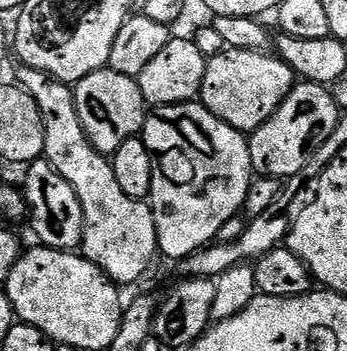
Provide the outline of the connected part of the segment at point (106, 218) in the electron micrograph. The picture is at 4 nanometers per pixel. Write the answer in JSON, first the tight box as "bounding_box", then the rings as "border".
{"bounding_box":[17,67,159,287],"border":[[[26,67],[20,68],[20,70],[19,78],[17,78],[19,88],[27,92],[41,111],[41,119],[45,127],[43,157],[53,168],[61,171],[61,176],[69,182],[73,191],[77,191],[77,199],[83,208],[85,231],[81,246],[82,256],[91,261],[108,279],[120,287],[126,287],[126,285],[133,284],[134,281],[141,280],[159,253],[159,236],[150,204],[147,201],[138,201],[125,195],[125,190],[117,183],[117,175],[113,175],[110,160],[93,147],[93,143],[81,123],[81,115],[77,115],[74,88],[68,82],[58,81],[56,77],[51,77],[48,73]]]}

